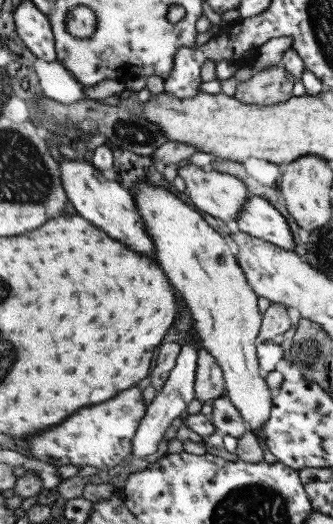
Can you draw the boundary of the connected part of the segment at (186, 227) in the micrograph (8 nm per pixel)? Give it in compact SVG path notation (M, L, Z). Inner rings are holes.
M138 181L136 185L130 187L129 191L132 194L134 206L144 222L144 230L154 242L154 256L156 256L158 267L162 269L169 284L172 284L172 288L180 294L180 298L188 306L190 316L192 316L192 325L200 339L199 344L214 357L222 371L224 397L227 404L238 411L241 418L248 423L249 430L256 434L269 417L273 394L268 390L257 364L254 341L259 332L261 313L258 312L256 306L256 294L246 284L244 272L238 266L224 238L210 228L196 210L192 210L168 189L148 185L146 181Z

